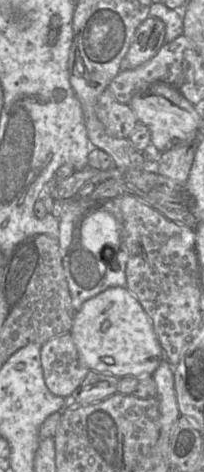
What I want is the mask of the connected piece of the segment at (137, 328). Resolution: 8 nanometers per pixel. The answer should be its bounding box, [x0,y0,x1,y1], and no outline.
[70,287,165,377]

